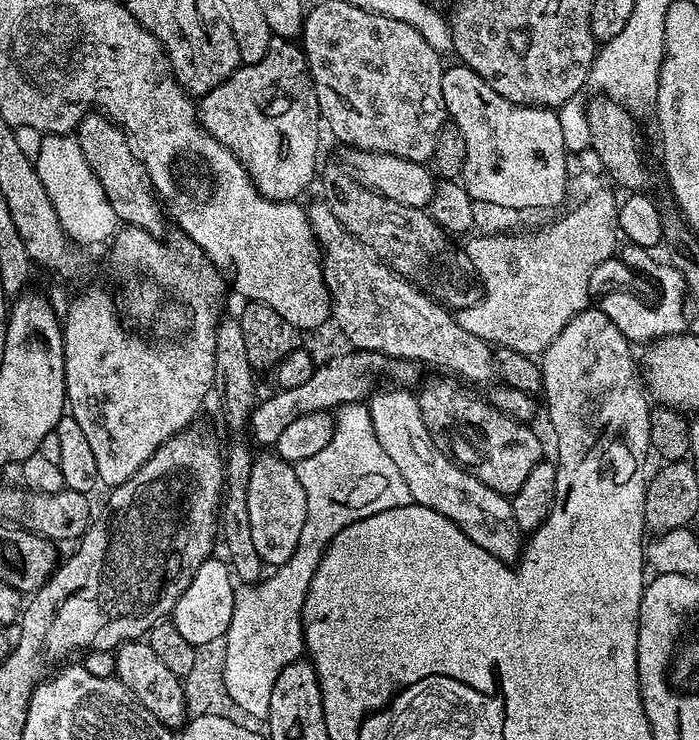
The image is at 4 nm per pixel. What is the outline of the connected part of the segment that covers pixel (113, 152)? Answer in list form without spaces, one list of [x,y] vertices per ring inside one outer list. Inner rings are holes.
[[[93,110],[82,118],[82,122],[74,130],[78,146],[82,146],[82,154],[86,156],[86,163],[98,178],[101,188],[110,202],[117,221],[130,228],[141,228],[151,236],[160,236],[166,225],[162,205],[155,192],[144,163],[136,156],[131,143],[119,124],[113,124],[107,116]]]

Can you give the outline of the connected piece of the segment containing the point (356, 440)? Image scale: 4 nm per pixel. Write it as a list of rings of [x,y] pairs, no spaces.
[[[364,402],[341,404],[335,413],[332,437],[326,442],[326,446],[322,446],[318,454],[299,461],[295,469],[298,482],[302,482],[302,490],[306,490],[306,522],[302,522],[298,546],[294,546],[294,554],[290,554],[285,564],[269,571],[272,572],[269,576],[267,573],[259,582],[235,589],[233,617],[230,618],[228,632],[223,635],[226,642],[223,668],[226,694],[234,700],[235,705],[264,720],[268,719],[270,694],[274,694],[274,682],[278,682],[278,674],[305,655],[304,623],[301,622],[300,615],[304,609],[308,587],[312,584],[314,570],[318,568],[318,562],[327,550],[329,542],[343,528],[362,518],[370,518],[370,514],[413,503],[410,486],[406,486],[402,470],[398,470],[386,450],[378,446],[378,438],[370,422],[368,405]]]

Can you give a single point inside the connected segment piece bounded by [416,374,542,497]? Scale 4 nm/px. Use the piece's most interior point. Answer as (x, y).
(500, 451)

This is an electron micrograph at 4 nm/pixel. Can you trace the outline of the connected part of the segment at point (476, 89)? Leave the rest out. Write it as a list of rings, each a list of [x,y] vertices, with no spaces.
[[[462,62],[456,63],[454,68],[445,67],[442,74],[442,98],[446,102],[446,110],[450,117],[451,123],[458,126],[458,130],[462,130],[462,138],[466,138],[466,166],[462,183],[467,190],[469,197],[477,204],[493,204],[496,208],[556,208],[564,200],[564,195],[568,192],[570,179],[566,172],[566,156],[568,149],[562,142],[562,122],[560,121],[559,111],[551,108],[538,108],[531,104],[515,104],[506,98],[502,98],[502,94],[498,94],[498,90],[494,90],[489,86],[483,78],[474,70],[467,68]]]

